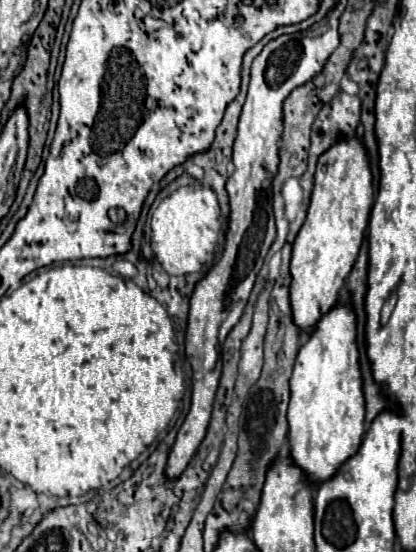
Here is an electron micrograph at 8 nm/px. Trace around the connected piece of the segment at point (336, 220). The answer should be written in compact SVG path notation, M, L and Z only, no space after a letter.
M356 138L338 140L324 152L318 158L314 180L308 216L294 240L290 260L292 318L304 334L312 334L318 320L336 306L362 246L374 202L368 156Z

